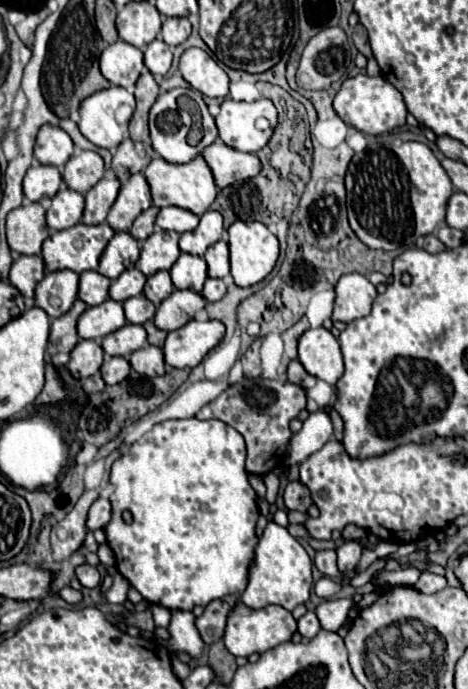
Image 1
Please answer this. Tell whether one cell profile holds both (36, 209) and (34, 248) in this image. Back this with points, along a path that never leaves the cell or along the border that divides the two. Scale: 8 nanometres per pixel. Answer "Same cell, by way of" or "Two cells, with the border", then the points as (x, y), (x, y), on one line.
Same cell, by way of (35, 229)

